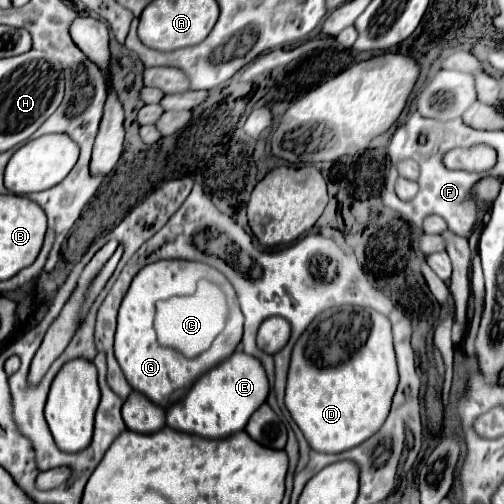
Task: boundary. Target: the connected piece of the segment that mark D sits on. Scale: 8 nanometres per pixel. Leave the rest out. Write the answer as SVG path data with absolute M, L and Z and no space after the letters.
M362 306L322 312L298 338L286 384L286 408L316 452L350 450L384 424L398 386L390 320Z

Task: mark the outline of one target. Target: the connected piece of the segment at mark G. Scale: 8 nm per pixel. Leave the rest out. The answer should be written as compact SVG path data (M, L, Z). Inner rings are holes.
M160 260L154 264L144 266L132 280L130 290L126 292L120 312L118 312L118 330L116 330L116 342L114 342L114 354L116 360L120 362L120 368L128 380L128 384L142 392L144 396L148 396L154 404L168 408L172 404L172 394L178 392L180 388L190 388L196 378L200 378L200 374L208 372L210 368L214 368L216 364L220 364L222 360L226 360L228 356L232 356L232 352L236 350L236 346L240 344L242 338L242 324L244 324L244 316L238 308L236 302L236 294L234 288L230 286L228 278L224 278L224 274L220 274L220 270L204 264L204 262L188 262L188 260ZM200 278L208 278L212 282L220 282L228 302L230 302L230 318L226 328L218 334L216 342L210 346L210 350L206 350L204 354L200 354L198 358L182 358L182 354L178 354L172 348L164 348L156 342L156 332L154 332L154 312L156 312L156 302L164 302L174 296L186 296L192 294L192 288L196 288L196 282Z

